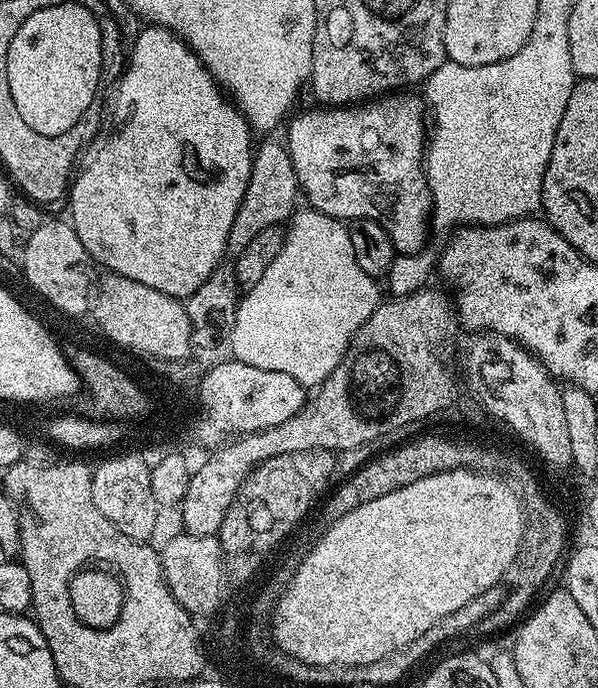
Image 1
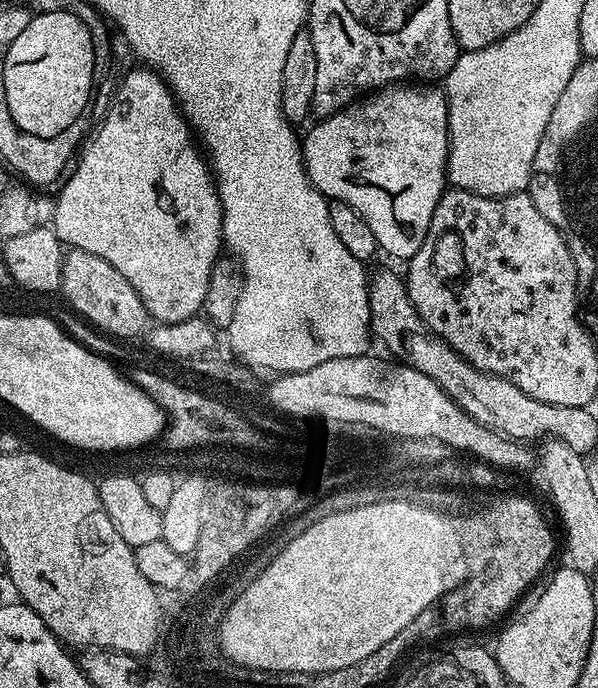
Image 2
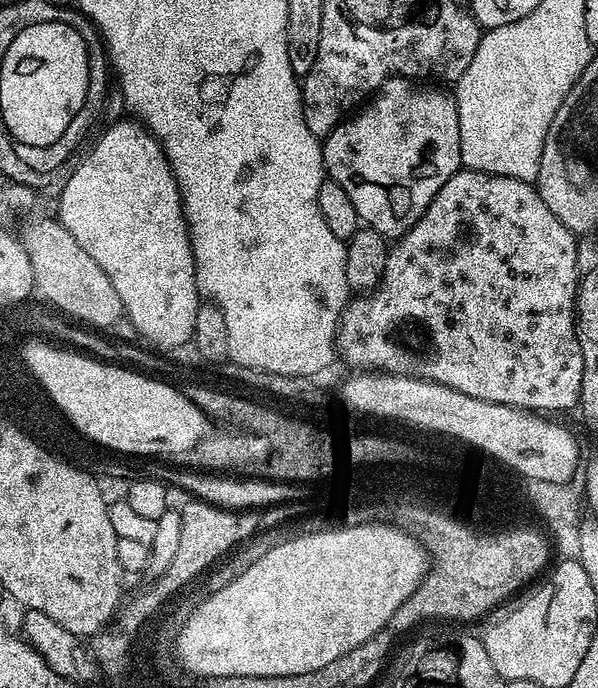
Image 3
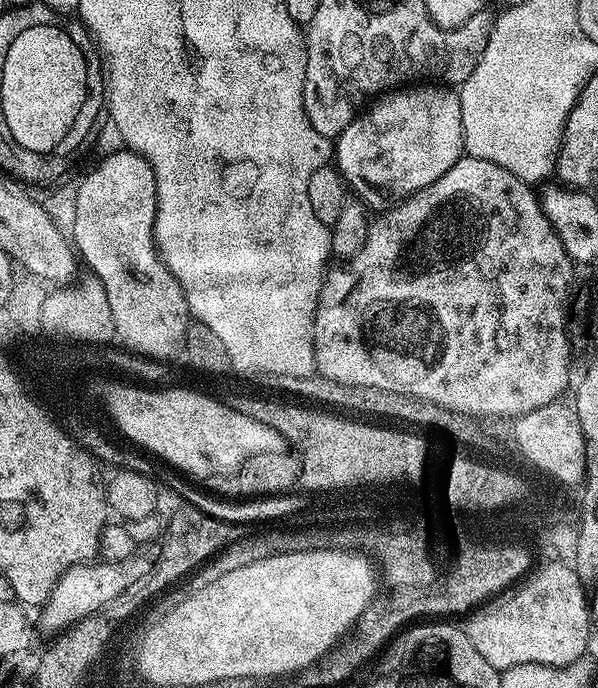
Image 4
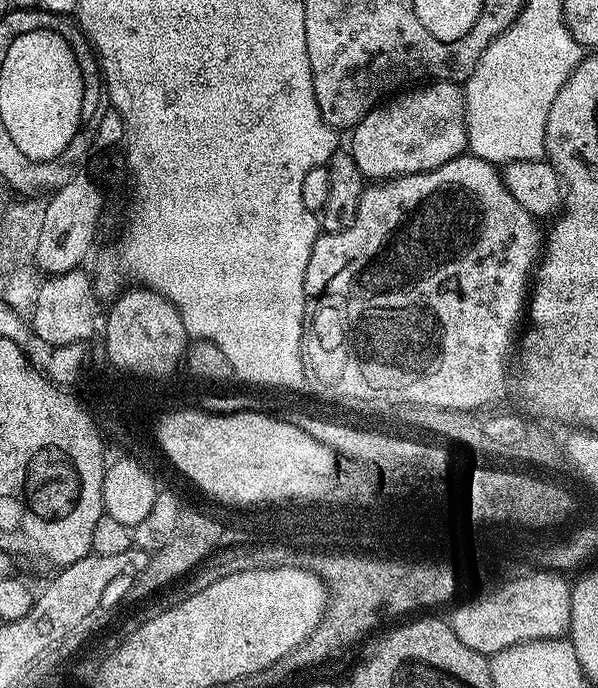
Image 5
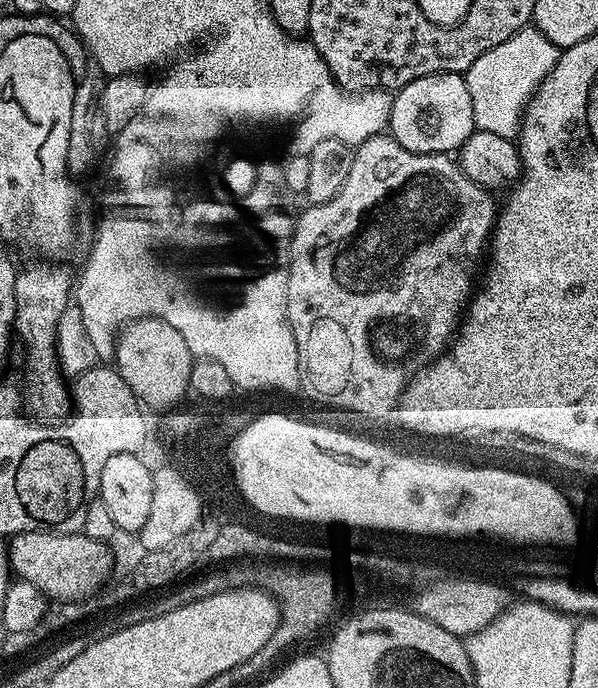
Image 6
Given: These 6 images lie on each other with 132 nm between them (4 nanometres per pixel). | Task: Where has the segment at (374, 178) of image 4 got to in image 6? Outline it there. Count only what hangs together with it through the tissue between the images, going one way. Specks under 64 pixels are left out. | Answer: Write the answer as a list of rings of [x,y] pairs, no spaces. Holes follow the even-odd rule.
[[[439,72],[414,78],[392,98],[390,135],[406,150],[422,154],[452,154],[478,128],[478,104],[472,101],[465,77],[458,72]]]

